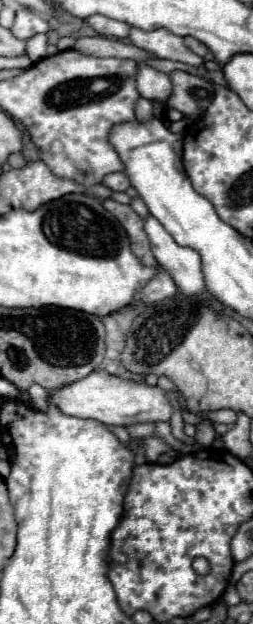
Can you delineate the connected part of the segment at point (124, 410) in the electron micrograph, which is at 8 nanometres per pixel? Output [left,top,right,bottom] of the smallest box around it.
[48,371,172,427]

